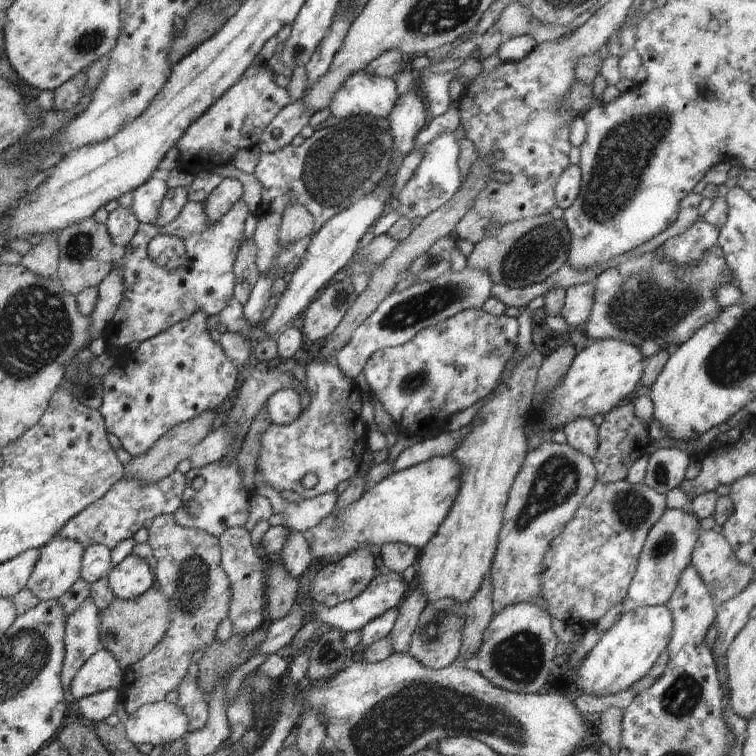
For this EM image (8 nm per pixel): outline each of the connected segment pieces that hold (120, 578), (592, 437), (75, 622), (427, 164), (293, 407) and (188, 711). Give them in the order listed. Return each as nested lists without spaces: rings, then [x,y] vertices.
[[[128,555],[108,573],[109,587],[115,597],[132,600],[143,595],[154,584],[154,573],[147,559]]]
[[[576,419],[558,428],[564,431],[564,434],[567,436],[567,443],[572,446],[572,448],[589,456],[591,459],[594,458],[594,455],[598,452],[599,427],[592,423],[592,419]]]
[[[88,597],[65,622],[65,655],[61,668],[61,685],[64,692],[70,688],[72,679],[82,668],[84,661],[102,649],[99,612],[94,601]]]
[[[443,133],[431,143],[427,143],[423,150],[423,159],[416,172],[408,179],[403,189],[397,194],[400,208],[397,212],[402,217],[424,218],[443,204],[446,204],[461,187],[460,170],[458,168],[458,153],[460,152],[459,142],[453,133]]]
[[[292,389],[276,391],[268,397],[267,408],[272,424],[289,425],[293,423],[303,411],[300,405],[299,393]]]
[[[189,676],[184,677],[178,692],[177,705],[183,709],[184,714],[189,718],[188,733],[204,728],[209,719],[209,708],[206,704],[206,695],[199,689],[197,682],[194,682]]]

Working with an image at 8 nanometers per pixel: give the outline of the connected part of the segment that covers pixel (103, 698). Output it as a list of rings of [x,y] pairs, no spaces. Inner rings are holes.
[[[108,689],[95,695],[81,698],[78,708],[82,721],[99,723],[110,715],[121,713],[121,695],[116,689]]]

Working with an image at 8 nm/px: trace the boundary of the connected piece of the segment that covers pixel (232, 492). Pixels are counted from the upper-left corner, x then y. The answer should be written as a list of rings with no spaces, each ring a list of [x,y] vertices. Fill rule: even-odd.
[[[222,458],[203,467],[191,468],[185,474],[185,480],[188,484],[182,491],[183,505],[176,509],[173,514],[176,522],[182,528],[201,530],[215,537],[220,537],[228,529],[245,526],[252,496],[249,495],[247,488],[244,486],[241,468],[235,460]],[[196,476],[204,478],[204,486],[201,490],[192,488],[191,482]],[[190,503],[196,503],[200,506],[200,512],[195,517],[188,516],[188,512],[186,512],[185,508]]]

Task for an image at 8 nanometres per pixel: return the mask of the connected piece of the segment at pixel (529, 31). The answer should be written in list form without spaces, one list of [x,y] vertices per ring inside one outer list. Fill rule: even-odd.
[[[520,3],[508,5],[499,16],[501,34],[509,38],[518,35],[530,35],[537,43],[551,41],[558,37],[569,35],[593,15],[596,9],[592,8],[582,15],[578,15],[569,25],[550,25],[540,23],[531,13],[529,6],[521,6]]]

